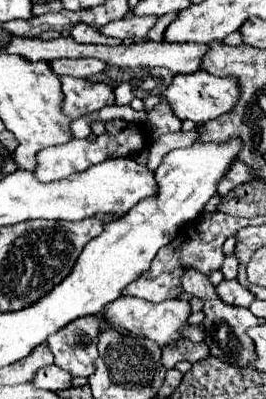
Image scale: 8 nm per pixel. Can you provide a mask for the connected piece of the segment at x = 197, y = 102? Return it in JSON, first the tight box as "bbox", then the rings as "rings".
{"bbox":[163,71,239,125],"rings":[[[207,71],[193,75],[175,75],[171,85],[163,91],[163,99],[171,105],[177,119],[189,119],[195,125],[203,125],[223,113],[229,113],[235,107],[235,103],[239,101],[239,83],[231,81],[231,77],[211,77],[211,73]]]}

